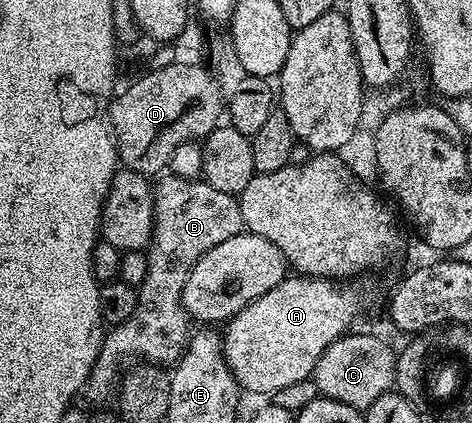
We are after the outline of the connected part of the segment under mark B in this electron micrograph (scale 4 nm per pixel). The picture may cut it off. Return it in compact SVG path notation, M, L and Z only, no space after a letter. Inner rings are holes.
M164 175L160 184L154 185L155 193L155 228L151 232L151 243L145 249L147 257L147 273L145 282L138 285L139 301L137 310L129 314L125 322L114 325L104 335L103 345L97 354L97 362L93 366L91 376L87 383L83 385L82 395L87 396L88 405L99 406L102 400L107 400L111 396L111 391L116 391L121 380L119 372L119 360L135 360L131 362L146 362L151 366L171 366L183 354L184 347L189 339L187 324L189 317L183 309L183 284L187 280L187 275L193 270L195 263L200 260L205 253L213 250L225 238L233 238L244 231L239 201L236 197L225 194L225 190L213 190L206 180L186 180L180 176Z

